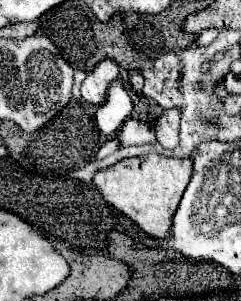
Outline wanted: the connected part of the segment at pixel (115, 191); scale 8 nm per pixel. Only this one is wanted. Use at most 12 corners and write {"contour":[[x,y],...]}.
{"contour":[[122,159],[92,185],[142,233],[168,239],[192,159]]}

